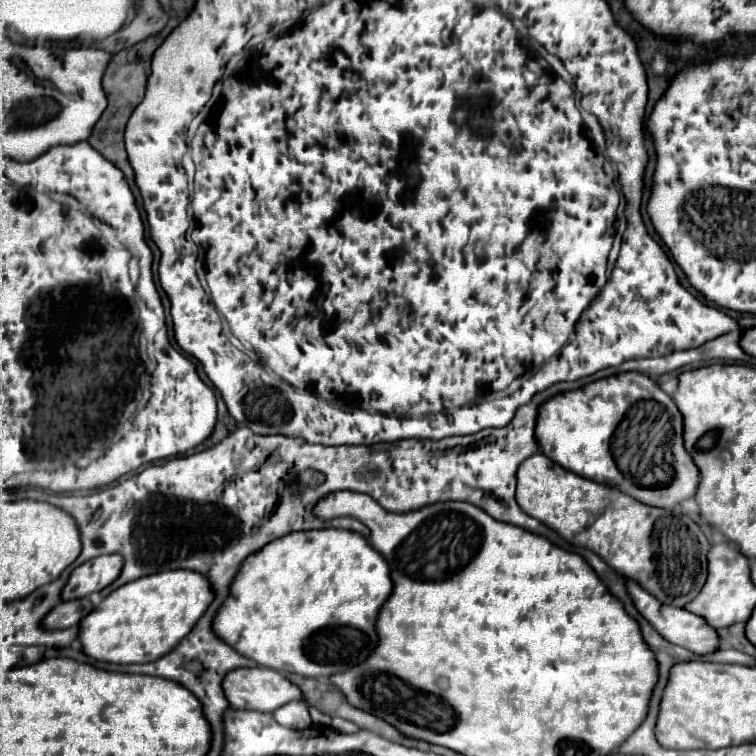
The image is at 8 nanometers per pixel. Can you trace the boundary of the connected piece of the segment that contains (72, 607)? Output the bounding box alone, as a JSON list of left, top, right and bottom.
[42,599,92,631]

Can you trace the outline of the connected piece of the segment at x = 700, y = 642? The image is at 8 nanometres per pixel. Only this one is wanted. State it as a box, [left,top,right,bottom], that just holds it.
[626,579,718,655]

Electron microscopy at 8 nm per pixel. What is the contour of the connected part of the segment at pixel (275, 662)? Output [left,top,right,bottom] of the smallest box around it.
[214,529,392,677]

